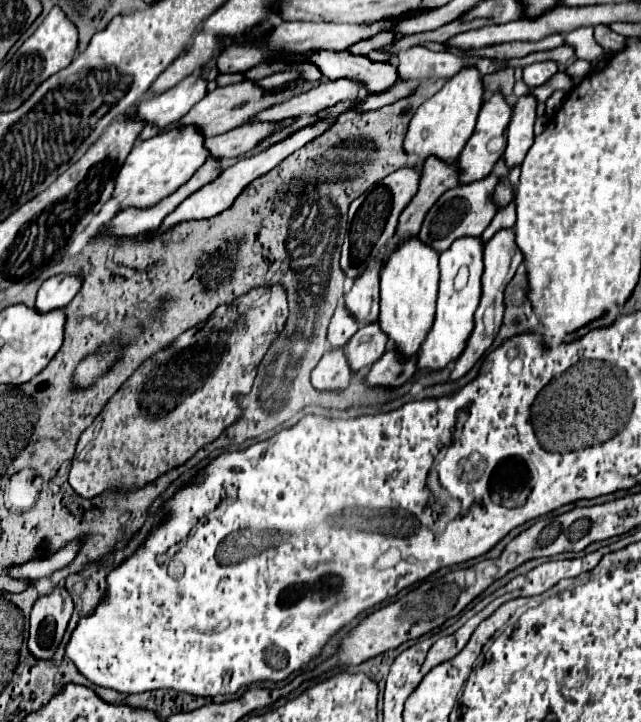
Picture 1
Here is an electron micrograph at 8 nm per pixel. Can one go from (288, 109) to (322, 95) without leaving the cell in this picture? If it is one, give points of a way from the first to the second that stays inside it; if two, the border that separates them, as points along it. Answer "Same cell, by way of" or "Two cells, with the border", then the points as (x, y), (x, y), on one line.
Same cell, by way of (305, 106)

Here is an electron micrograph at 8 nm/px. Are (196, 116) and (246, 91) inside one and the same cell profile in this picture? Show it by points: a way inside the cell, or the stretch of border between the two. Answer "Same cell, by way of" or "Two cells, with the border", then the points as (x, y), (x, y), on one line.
Same cell, by way of (221, 103)

